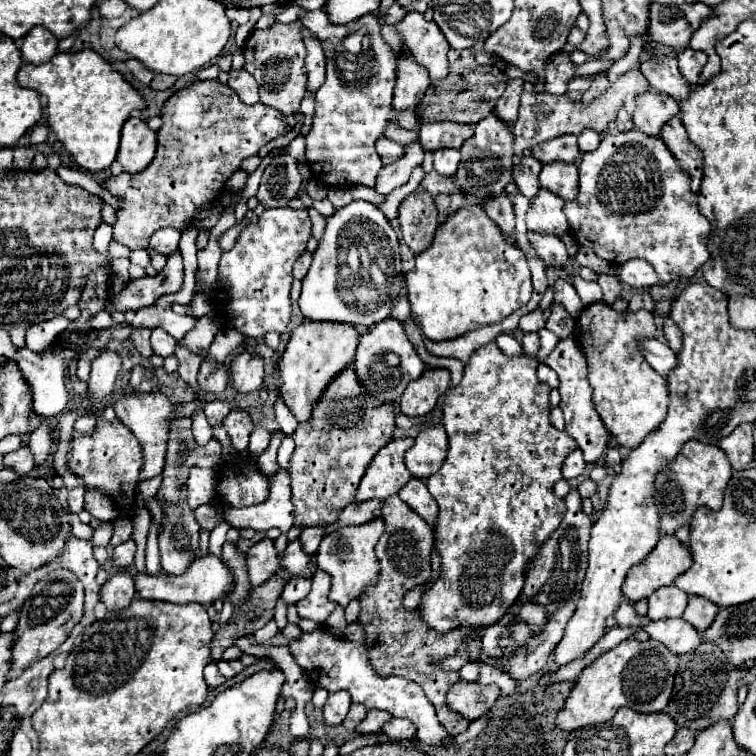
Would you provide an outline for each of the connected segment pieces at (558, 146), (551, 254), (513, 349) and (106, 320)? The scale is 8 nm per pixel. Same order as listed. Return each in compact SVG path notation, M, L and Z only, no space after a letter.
M561 135L559 139L539 143L539 145L535 145L531 149L531 153L541 163L553 163L553 161L577 163L577 159L581 157L581 151L579 151L575 135Z
M529 231L529 243L535 249L537 257L543 259L543 263L547 267L551 267L551 263L567 263L567 249L563 245L563 241L557 235L541 235L541 233L531 233Z
M499 335L497 345L499 345L499 349L501 349L505 355L521 355L521 353L523 353L521 343L519 343L515 337L511 337L511 335Z
M105 309L99 311L99 313L93 317L93 327L95 327L95 329L109 329L111 323L113 323L113 317L111 317L111 313L107 313Z

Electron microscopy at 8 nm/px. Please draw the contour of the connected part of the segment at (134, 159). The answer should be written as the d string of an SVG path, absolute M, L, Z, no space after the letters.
M129 117L121 129L121 145L117 153L117 161L121 163L121 167L127 173L143 171L151 163L155 149L155 131L149 129L149 125L143 119Z

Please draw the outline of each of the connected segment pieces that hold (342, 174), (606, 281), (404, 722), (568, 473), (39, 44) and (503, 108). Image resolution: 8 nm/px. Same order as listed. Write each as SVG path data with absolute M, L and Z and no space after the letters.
M301 11L299 19L305 27L315 31L321 39L327 59L327 79L315 93L315 117L313 127L307 135L307 163L315 175L315 179L333 185L333 187L347 187L347 185L369 185L374 187L378 172L383 167L377 151L375 141L383 135L385 123L395 121L405 129L413 129L417 125L415 113L395 113L391 109L391 97L395 87L395 69L397 59L393 57L389 45L381 39L379 33L379 19L375 13L363 15L363 19L355 19L355 23L347 23L343 27L335 27L325 11Z
M599 275L599 287L603 289L603 301L607 305L613 305L617 299L621 299L621 281L617 279L617 275Z
M391 717L391 719L383 725L381 731L383 731L385 735L393 737L393 739L409 739L409 737L413 737L413 735L417 733L417 727L415 727L409 719L395 719L395 717Z
M579 447L575 451L571 451L571 455L567 455L565 463L563 463L563 479L575 479L583 473L585 469L585 461L583 461L583 451L579 451Z
M33 27L25 37L21 45L21 55L27 63L41 65L47 63L57 53L57 37L51 35L51 31L43 27Z
M509 79L507 89L501 95L495 111L505 123L513 123L517 119L517 109L519 109L519 95L523 91L523 79Z

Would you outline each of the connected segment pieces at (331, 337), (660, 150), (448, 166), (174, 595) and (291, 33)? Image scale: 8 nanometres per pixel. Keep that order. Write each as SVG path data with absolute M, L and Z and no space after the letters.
M305 319L299 327L293 329L291 339L279 361L279 369L283 379L283 401L297 421L307 421L311 417L311 407L321 397L329 381L353 361L357 343L359 333L357 327L351 327L351 323L311 323L309 319Z
M637 129L627 133L607 133L595 151L583 153L579 163L579 195L575 201L565 203L571 235L581 247L593 249L601 259L621 265L629 259L645 259L655 267L661 283L679 277L691 277L707 259L707 239L711 225L701 215L697 193L691 193L691 179L679 167L679 161L661 137L647 137Z
M457 149L451 151L433 151L435 157L435 171L441 175L455 175L457 165L461 161L461 155Z
M215 555L199 557L199 561L191 563L191 567L181 577L173 577L173 575L167 575L167 573L159 573L159 575L141 573L141 575L135 577L135 589L137 589L139 597L143 597L143 599L151 599L151 601L171 601L171 603L197 601L203 607L211 607L233 585L235 585L233 571L221 559L217 559Z
M275 23L271 29L265 31L251 31L251 35L245 41L243 53L245 53L245 71L251 73L259 85L261 103L275 107L285 115L285 119L293 125L293 113L299 111L299 103L305 95L307 87L307 71L305 71L305 45L299 35L301 23Z

